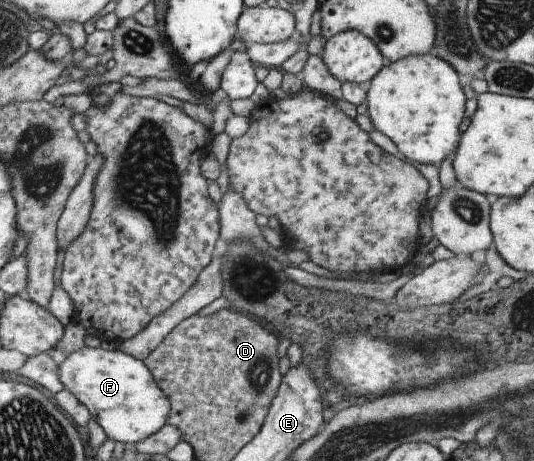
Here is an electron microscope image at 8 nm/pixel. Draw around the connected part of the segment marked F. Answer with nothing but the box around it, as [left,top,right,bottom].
[57,347,169,444]

